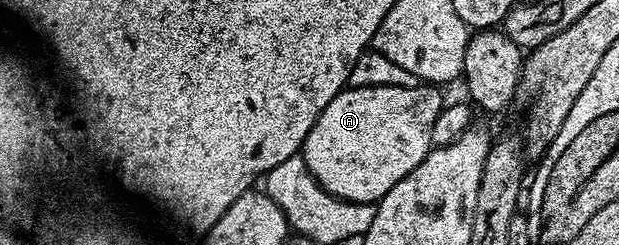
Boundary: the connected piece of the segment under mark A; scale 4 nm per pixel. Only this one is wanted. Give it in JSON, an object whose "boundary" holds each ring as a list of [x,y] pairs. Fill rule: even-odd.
{"boundary":[[[434,85],[416,88],[347,86],[328,101],[324,113],[320,113],[316,125],[312,125],[300,154],[321,186],[336,198],[377,204],[396,181],[408,177],[408,173],[412,173],[431,151],[432,125],[436,125],[436,117],[444,106],[444,98],[438,91],[441,90]]]}

